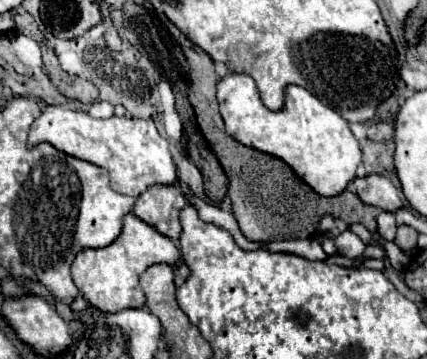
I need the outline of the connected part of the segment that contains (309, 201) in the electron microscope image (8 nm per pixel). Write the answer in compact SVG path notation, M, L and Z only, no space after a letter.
M194 49L186 51L186 59L190 65L188 101L194 107L202 135L206 137L214 155L224 167L224 173L228 177L228 195L232 199L232 211L246 239L258 243L282 241L282 239L308 239L316 233L318 223L324 215L342 219L348 225L362 223L370 233L376 231L376 217L380 213L378 207L370 207L362 203L358 195L350 191L344 191L336 197L322 197L312 187L308 187L282 159L256 151L232 139L226 133L224 121L218 111L218 101L216 101L218 75L214 73L214 61L206 53Z

